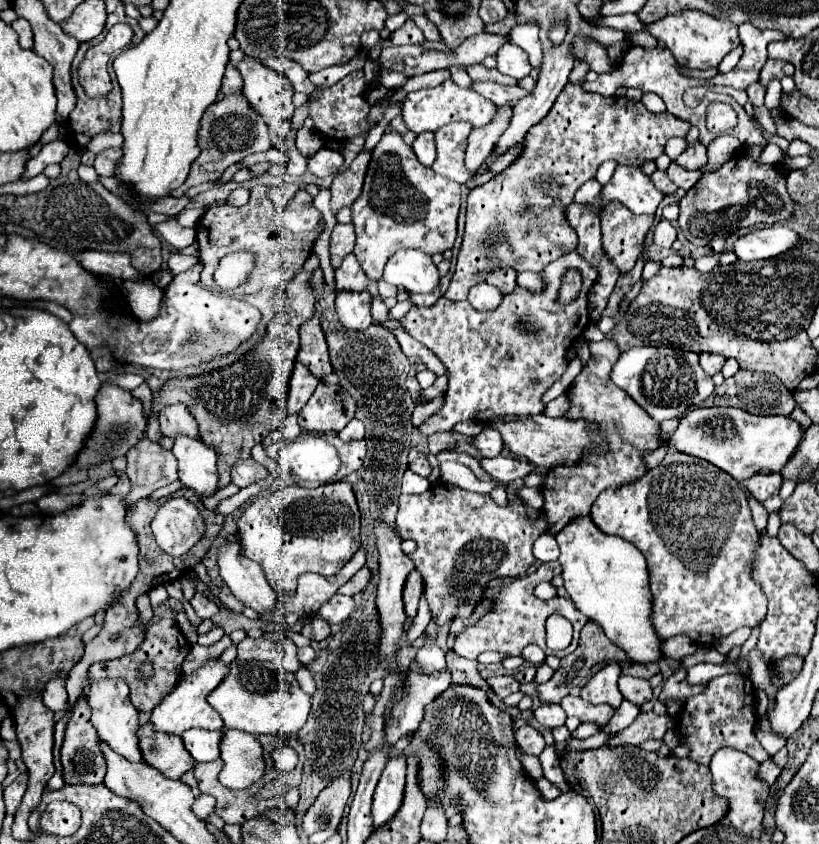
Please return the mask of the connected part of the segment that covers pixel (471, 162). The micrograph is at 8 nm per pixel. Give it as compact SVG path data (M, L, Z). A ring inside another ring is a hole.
M499 106L499 118L495 118L487 128L475 128L469 134L467 152L465 152L465 166L467 170L477 170L483 160L487 158L487 152L491 152L491 144L503 134L503 128L507 128L507 120L511 118L511 106L507 108Z

